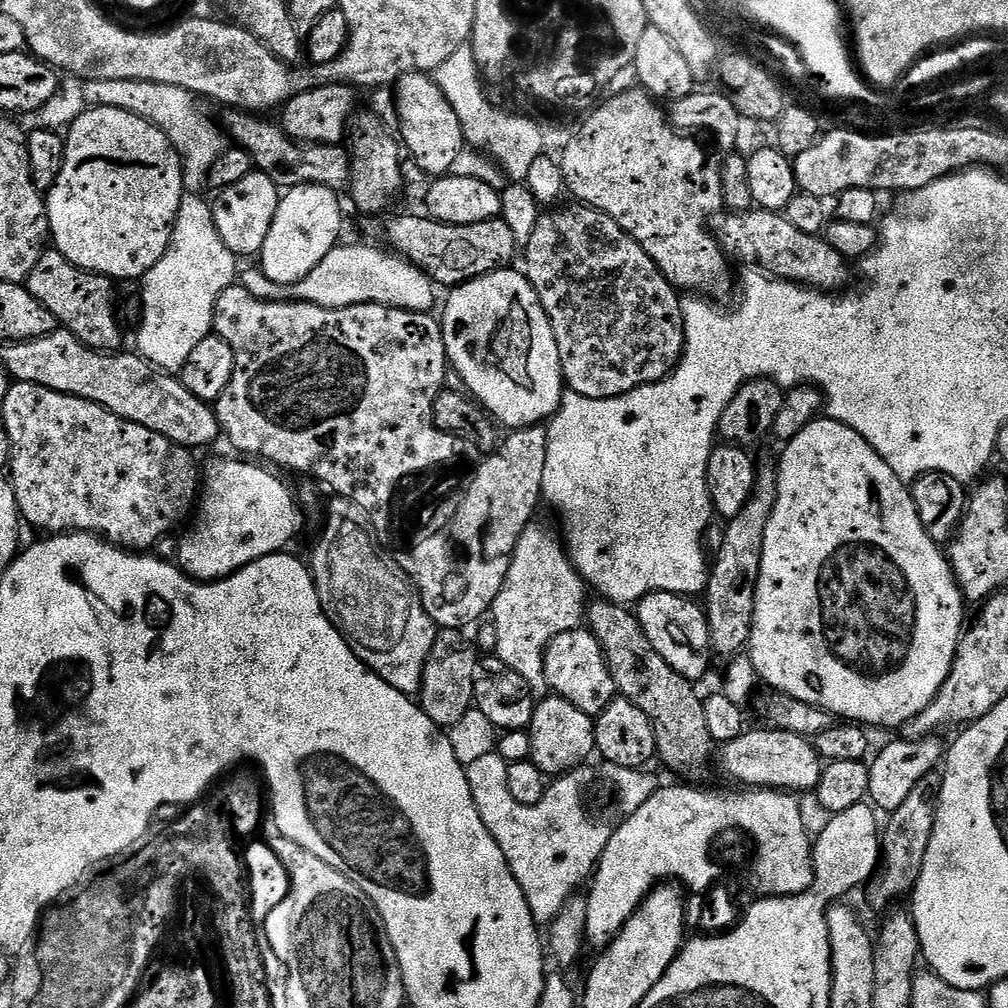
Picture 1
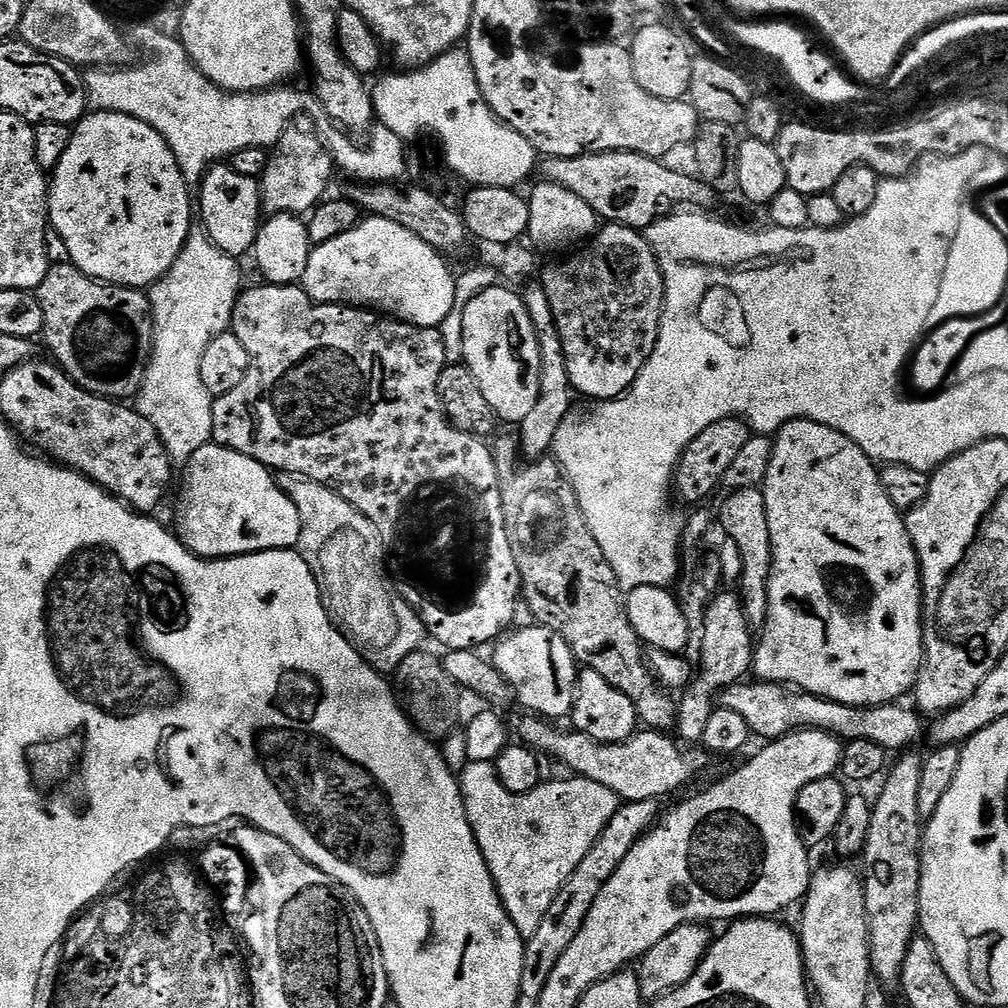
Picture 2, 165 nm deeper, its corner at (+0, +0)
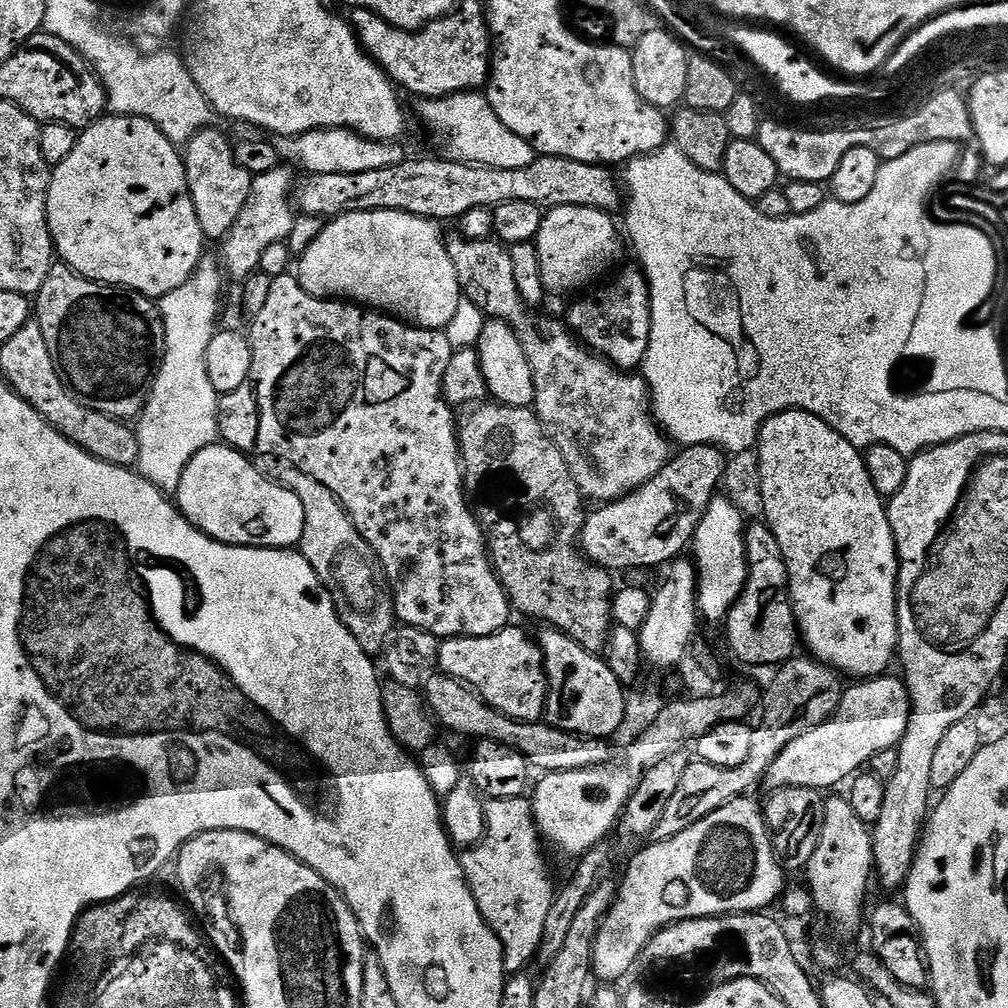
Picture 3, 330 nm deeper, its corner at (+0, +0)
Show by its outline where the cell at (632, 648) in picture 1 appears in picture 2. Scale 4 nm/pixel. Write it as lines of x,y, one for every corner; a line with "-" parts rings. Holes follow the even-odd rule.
515,435
495,437
496,444
491,445
492,454
496,459
496,468
500,472
500,497
505,506
505,522
508,527
510,542
513,544
514,557
517,558
518,570
521,571
521,586
523,588
523,599
526,601
529,609
535,610
534,616
543,627
553,628
558,634
562,634
562,638
566,638
566,642
570,646
573,656
577,661
584,660
591,671
602,674
602,678
606,678
606,682
610,682
610,686
614,686
618,690
622,690
622,694
626,694
626,698
630,698
630,702
634,702
636,707
637,717
641,721
644,720
649,729
652,730
668,730
677,723
677,701
664,688
657,683
655,676
649,668
645,660
645,645
638,638
638,634
634,630
634,626
630,626
630,618
628,617
628,605
626,603
625,589
620,587
618,578
614,574
614,570
610,566
610,562
606,562
606,554
602,554
602,546
598,546
598,542
594,542
594,534
590,534
590,526
586,526
586,518
582,514
582,506
578,502
578,498
574,494
574,490
570,486
570,482
564,477
564,472
552,458
541,458
531,462
524,462
524,465
519,468
516,465
516,456
518,457
518,440

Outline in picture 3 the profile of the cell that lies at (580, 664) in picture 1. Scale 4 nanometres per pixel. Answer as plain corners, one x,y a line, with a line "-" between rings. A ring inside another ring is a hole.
509,626
489,636
453,636
440,645
439,671
459,680
494,710
512,720
536,722
545,715
548,703
548,675
544,672
544,653
539,643
520,628

